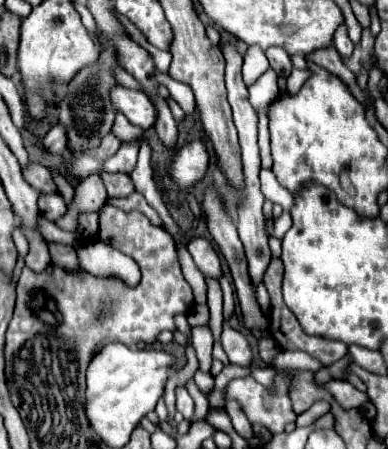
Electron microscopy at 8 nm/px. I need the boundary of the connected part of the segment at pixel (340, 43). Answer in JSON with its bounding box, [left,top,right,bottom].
[333,23,353,59]

